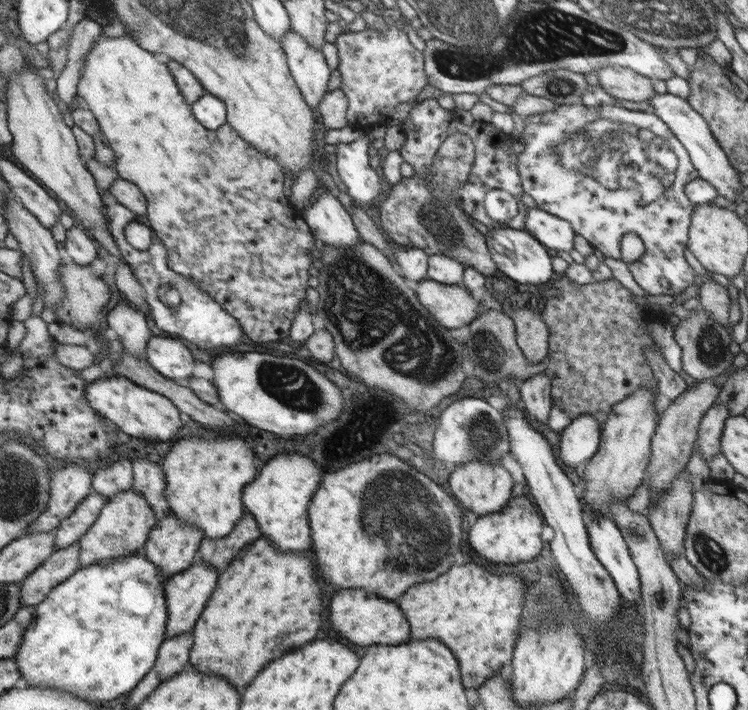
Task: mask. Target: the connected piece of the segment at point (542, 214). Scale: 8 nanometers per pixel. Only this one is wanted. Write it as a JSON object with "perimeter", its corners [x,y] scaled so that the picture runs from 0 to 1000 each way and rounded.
{"perimeter":[[[715,292],[709,293],[702,307],[702,323],[718,331],[738,355],[767,351],[769,323],[753,307]]]}

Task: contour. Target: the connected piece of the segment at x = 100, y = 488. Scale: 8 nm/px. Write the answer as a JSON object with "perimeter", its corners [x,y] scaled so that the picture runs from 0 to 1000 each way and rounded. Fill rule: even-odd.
{"perimeter":[[[171,639],[143,658],[130,662],[127,669],[127,693],[150,704],[156,696],[172,692],[180,680],[180,654]]]}

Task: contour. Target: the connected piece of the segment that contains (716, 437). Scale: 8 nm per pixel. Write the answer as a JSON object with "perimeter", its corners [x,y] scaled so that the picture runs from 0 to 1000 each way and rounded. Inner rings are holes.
{"perimeter":[[[971,570],[955,572],[944,582],[940,589],[937,603],[934,603],[933,623],[936,628],[936,639],[945,651],[963,634],[963,615],[971,594],[977,586],[976,576]]]}

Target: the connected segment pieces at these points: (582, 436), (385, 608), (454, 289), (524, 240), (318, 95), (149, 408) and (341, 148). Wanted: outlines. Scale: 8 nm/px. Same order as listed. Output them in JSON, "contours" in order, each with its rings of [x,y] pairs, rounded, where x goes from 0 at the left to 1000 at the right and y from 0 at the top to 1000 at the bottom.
{"contours":[[[[789,582],[763,592],[750,608],[749,639],[759,656],[770,659],[771,654],[791,645],[799,634],[803,618],[801,592]]],[[[455,831],[441,848],[441,879],[463,901],[479,910],[516,907],[529,910],[548,901],[549,882],[532,851],[491,831]]],[[[574,393],[552,400],[553,408],[563,428],[567,430],[572,439],[580,445],[590,462],[596,465],[616,465],[623,456],[631,456],[631,451],[636,449],[636,437],[642,442],[642,431],[639,425],[628,417],[628,410],[614,401],[594,401]]],[[[664,318],[662,323],[654,323],[648,331],[648,339],[658,368],[663,372],[663,379],[693,400],[727,400],[741,386],[738,372],[735,372],[738,363],[733,361],[730,349],[714,335],[714,331],[709,332],[698,324],[676,318]]],[[[389,39],[378,51],[377,66],[386,83],[386,97],[396,111],[398,124],[408,134],[409,144],[424,154],[437,128],[441,96],[429,70],[417,68],[394,42]]],[[[150,528],[122,538],[116,561],[136,586],[151,593],[166,608],[184,614],[184,617],[227,620],[243,603],[241,579],[227,561],[187,545],[183,538],[166,528]]],[[[492,193],[468,201],[453,200],[448,208],[449,234],[455,251],[465,265],[465,273],[481,290],[497,290],[500,282],[511,273],[511,254],[503,239],[492,231]]]]}

